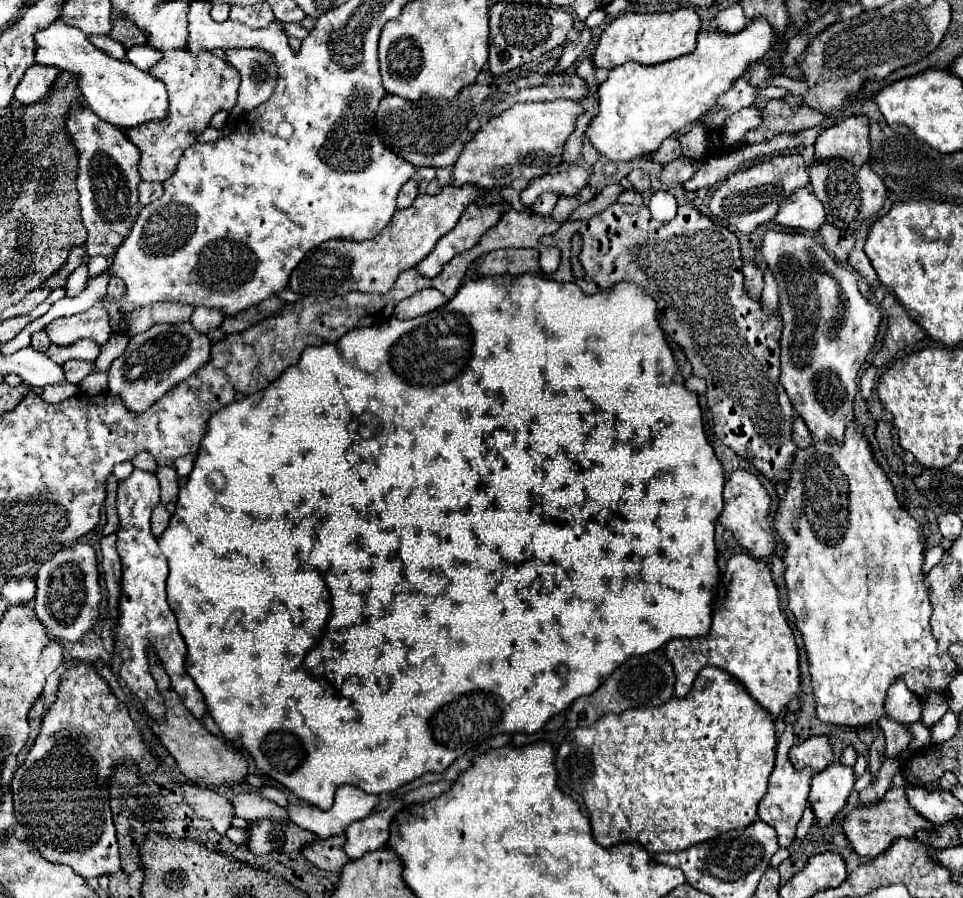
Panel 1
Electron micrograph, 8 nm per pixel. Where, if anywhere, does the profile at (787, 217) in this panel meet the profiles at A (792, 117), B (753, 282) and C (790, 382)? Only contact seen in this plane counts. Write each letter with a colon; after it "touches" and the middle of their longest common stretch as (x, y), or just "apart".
A: apart
B: apart
C: touches (806, 231)

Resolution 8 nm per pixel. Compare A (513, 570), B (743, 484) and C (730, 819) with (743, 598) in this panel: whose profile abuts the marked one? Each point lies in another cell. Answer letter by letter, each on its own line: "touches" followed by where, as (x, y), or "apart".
A: touches (711, 616)
B: touches (752, 555)
C: touches (735, 680)

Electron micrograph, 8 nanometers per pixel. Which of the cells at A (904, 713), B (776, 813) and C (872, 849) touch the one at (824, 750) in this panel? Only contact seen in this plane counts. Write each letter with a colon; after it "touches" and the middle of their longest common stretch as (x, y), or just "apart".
A: apart
B: touches (799, 769)
C: apart

